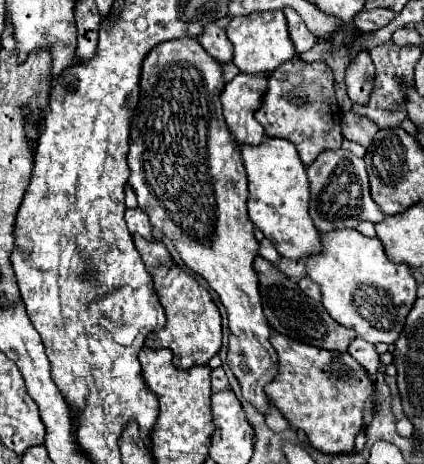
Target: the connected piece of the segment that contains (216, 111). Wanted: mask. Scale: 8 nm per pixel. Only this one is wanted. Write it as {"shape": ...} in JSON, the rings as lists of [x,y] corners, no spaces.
{"shape":[[[186,36],[154,46],[142,66],[140,102],[130,128],[128,166],[132,174],[128,184],[134,188],[138,206],[146,210],[150,224],[172,240],[184,264],[202,276],[226,306],[230,328],[228,366],[242,386],[242,396],[260,412],[264,412],[270,406],[270,400],[262,388],[274,378],[278,370],[278,358],[268,340],[270,326],[262,314],[258,278],[252,270],[252,262],[258,254],[258,242],[254,238],[254,226],[246,216],[246,170],[242,166],[236,138],[230,134],[222,116],[222,90],[222,66],[202,48],[198,38]]]}

